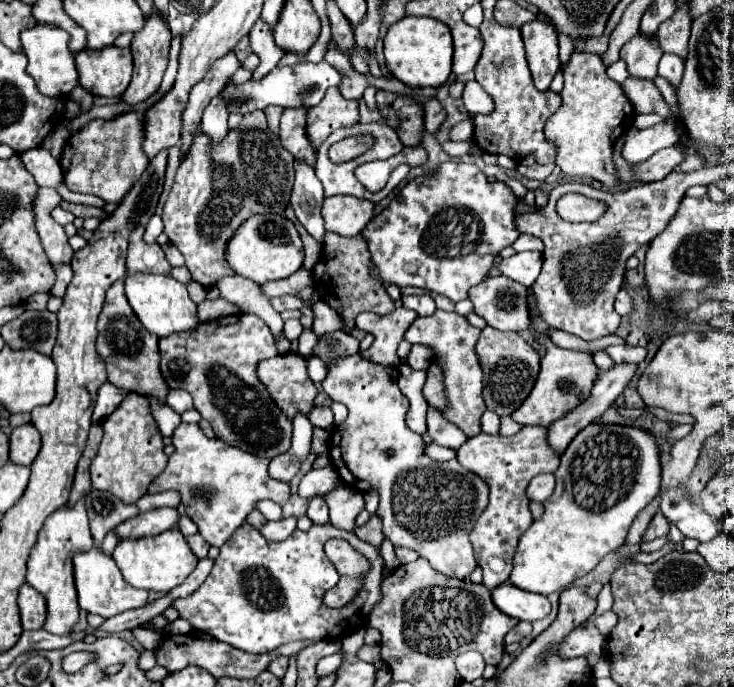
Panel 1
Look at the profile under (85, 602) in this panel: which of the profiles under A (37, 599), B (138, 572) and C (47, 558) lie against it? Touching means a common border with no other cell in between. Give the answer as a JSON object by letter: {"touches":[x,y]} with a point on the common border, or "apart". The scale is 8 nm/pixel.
{"A":"apart","B":{"touches":[125,578]},"C":{"touches":[74,574]}}

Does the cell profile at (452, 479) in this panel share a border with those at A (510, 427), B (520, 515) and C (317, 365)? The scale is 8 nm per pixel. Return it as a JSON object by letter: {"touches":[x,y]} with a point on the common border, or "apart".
{"A":"apart","B":{"touches":[481,512]},"C":{"touches":[326,373]}}

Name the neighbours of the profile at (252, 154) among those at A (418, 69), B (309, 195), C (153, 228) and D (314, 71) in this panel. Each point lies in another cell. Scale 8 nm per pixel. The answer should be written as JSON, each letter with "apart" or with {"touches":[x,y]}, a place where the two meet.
{"A":"apart","B":{"touches":[293,183]},"C":{"touches":[162,225]},"D":{"touches":[253,111]}}

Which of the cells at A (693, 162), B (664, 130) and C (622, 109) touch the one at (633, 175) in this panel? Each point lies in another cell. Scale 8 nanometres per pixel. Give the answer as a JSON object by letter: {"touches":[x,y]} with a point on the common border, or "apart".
{"A":{"touches":[680,163]},"B":{"touches":[642,161]},"C":{"touches":[613,161]}}

